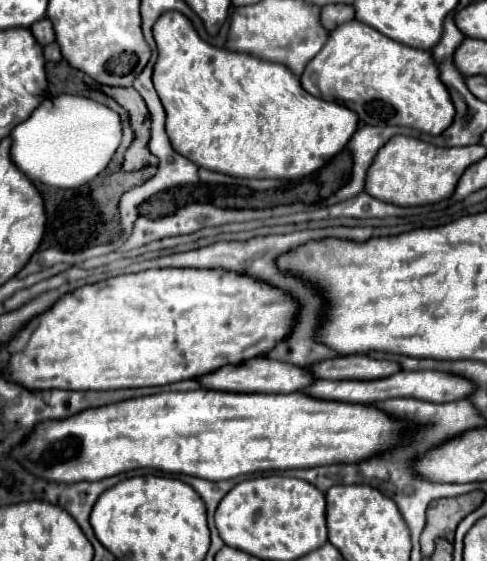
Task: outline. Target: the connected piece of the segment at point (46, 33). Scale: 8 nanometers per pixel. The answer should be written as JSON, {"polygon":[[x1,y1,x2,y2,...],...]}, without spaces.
{"polygon":[[41,19,41,21,33,23,33,25,31,25,31,33,35,35,35,39,37,39,41,45,49,45,49,43,55,41,55,31,53,31,49,19]]}

